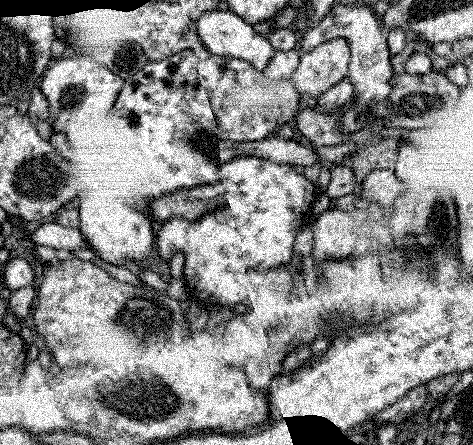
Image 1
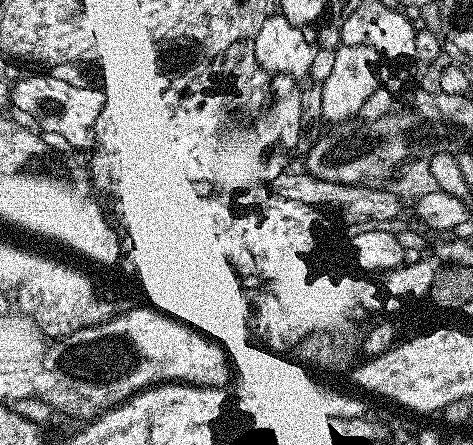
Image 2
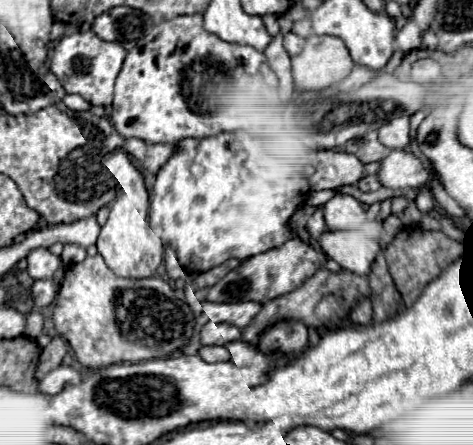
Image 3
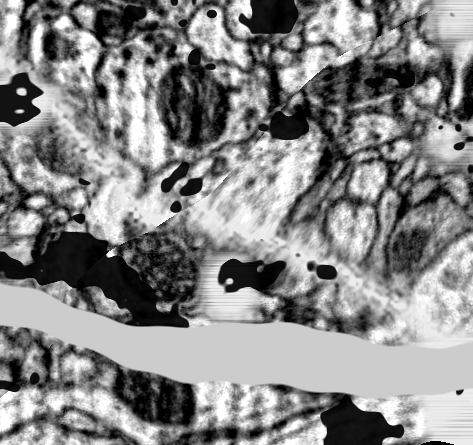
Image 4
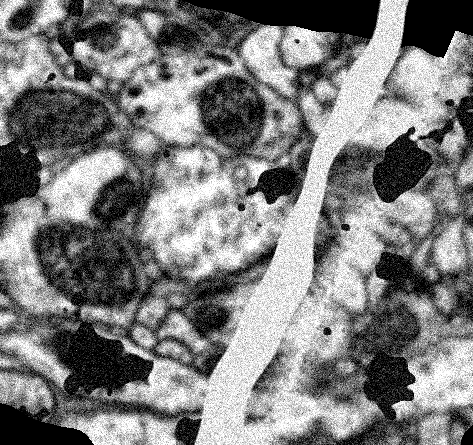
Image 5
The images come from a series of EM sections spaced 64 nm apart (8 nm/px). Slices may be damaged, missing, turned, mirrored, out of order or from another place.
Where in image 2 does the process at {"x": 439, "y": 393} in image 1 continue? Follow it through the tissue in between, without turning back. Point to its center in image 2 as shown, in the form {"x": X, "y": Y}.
{"x": 456, "y": 413}

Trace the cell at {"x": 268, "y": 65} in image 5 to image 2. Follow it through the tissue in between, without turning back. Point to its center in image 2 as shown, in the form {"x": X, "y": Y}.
{"x": 276, "y": 42}

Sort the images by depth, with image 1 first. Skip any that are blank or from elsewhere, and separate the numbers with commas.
1, 2, 3, 4, 5

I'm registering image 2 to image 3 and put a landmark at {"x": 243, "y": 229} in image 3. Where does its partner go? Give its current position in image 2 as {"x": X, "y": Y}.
{"x": 264, "y": 250}

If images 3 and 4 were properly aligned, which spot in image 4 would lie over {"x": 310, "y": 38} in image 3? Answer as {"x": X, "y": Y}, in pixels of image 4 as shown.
{"x": 296, "y": 52}

